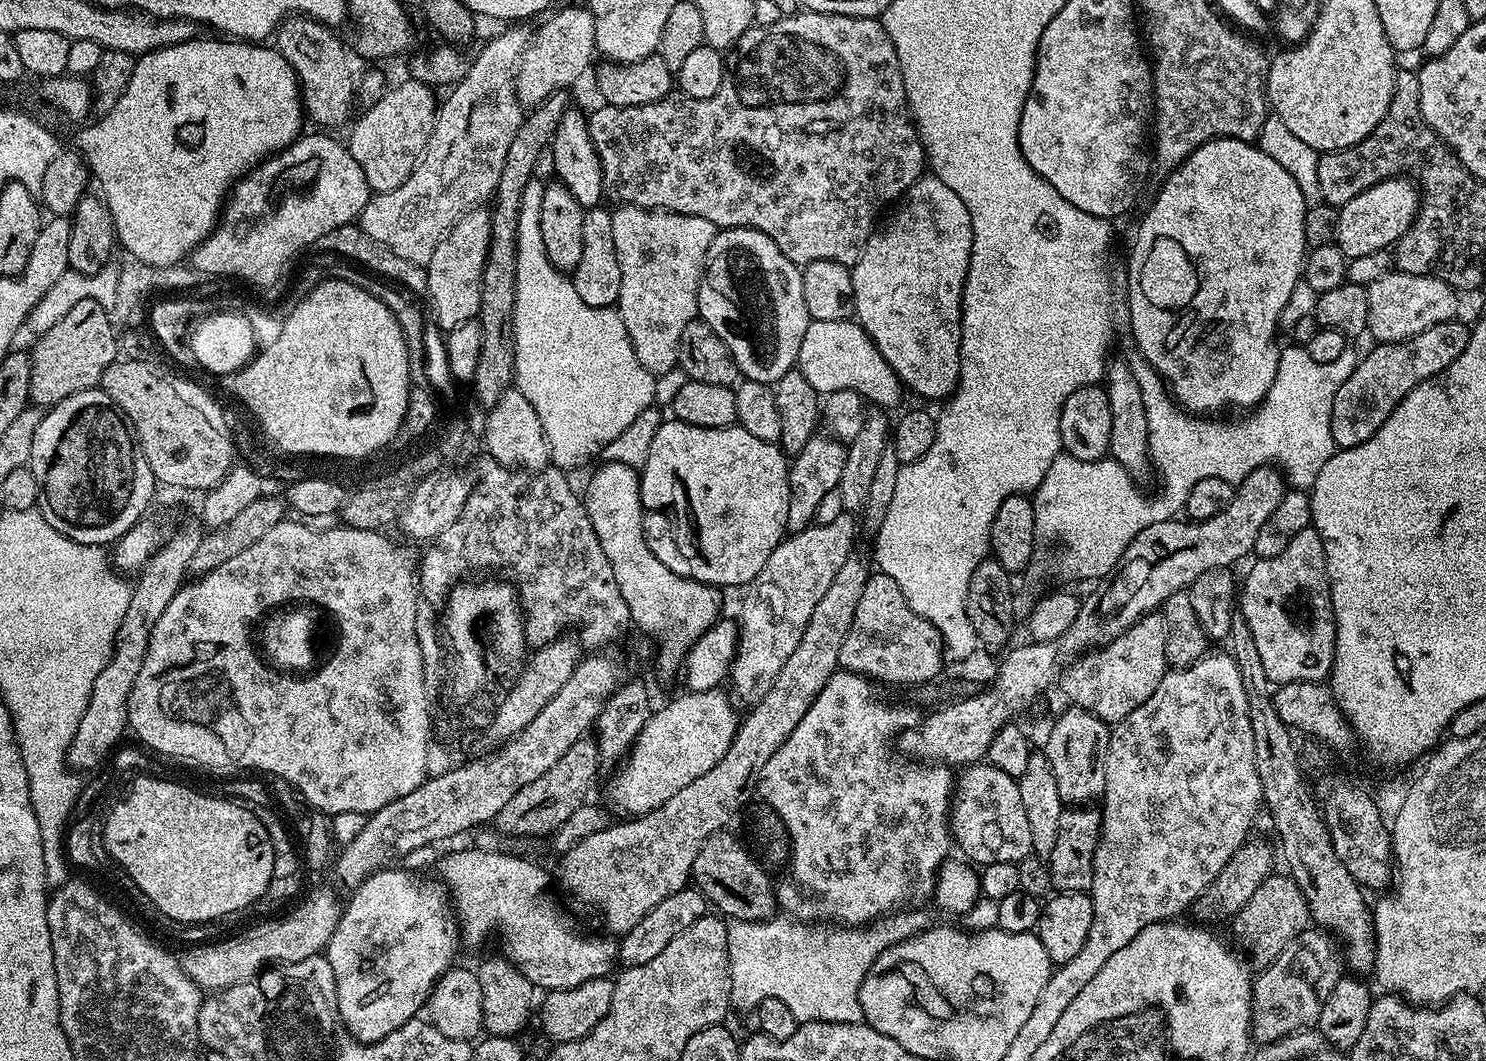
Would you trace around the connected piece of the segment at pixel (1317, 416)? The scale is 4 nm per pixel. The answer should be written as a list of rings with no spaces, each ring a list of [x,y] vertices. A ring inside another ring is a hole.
[[[1288,346],[1280,353],[1278,370],[1274,374],[1274,382],[1264,399],[1255,405],[1254,411],[1245,420],[1236,420],[1227,424],[1224,418],[1201,418],[1196,414],[1189,414],[1181,410],[1172,393],[1168,391],[1164,379],[1143,360],[1136,358],[1130,367],[1134,378],[1138,382],[1138,390],[1142,390],[1146,422],[1156,424],[1156,446],[1158,446],[1157,460],[1164,460],[1158,466],[1172,466],[1172,494],[1190,494],[1197,482],[1202,478],[1222,478],[1232,485],[1245,480],[1248,475],[1259,468],[1279,466],[1287,483],[1292,486],[1308,486],[1312,477],[1317,476],[1330,462],[1330,458],[1338,450],[1334,442],[1334,434],[1330,434],[1330,418],[1334,406],[1334,394],[1338,394],[1338,386],[1350,378],[1350,374],[1358,363],[1357,353],[1349,350],[1342,353],[1335,362],[1314,362],[1310,358],[1307,347]]]

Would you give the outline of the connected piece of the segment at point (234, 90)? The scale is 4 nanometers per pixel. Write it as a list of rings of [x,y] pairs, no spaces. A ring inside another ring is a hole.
[[[193,38],[181,44],[145,52],[139,57],[134,66],[134,74],[130,74],[130,82],[126,85],[126,90],[122,90],[122,98],[114,102],[114,110],[105,112],[99,117],[100,121],[97,124],[87,125],[84,130],[84,144],[78,149],[95,183],[96,180],[100,183],[98,192],[112,215],[119,247],[125,253],[133,255],[134,258],[157,270],[165,270],[171,268],[172,265],[187,261],[193,250],[216,227],[232,185],[251,168],[267,160],[269,156],[273,156],[284,148],[289,148],[297,136],[301,135],[303,128],[300,127],[306,124],[300,82],[290,62],[275,47],[264,48],[268,46],[260,42],[241,42],[235,38],[200,39]]]

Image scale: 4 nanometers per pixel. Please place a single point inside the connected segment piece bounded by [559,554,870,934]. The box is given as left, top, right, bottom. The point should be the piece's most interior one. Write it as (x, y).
(624, 870)

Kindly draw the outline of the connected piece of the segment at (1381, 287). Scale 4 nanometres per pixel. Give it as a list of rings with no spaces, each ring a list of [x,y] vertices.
[[[1391,270],[1380,280],[1367,285],[1367,289],[1367,335],[1373,336],[1373,341],[1382,344],[1393,344],[1406,338],[1414,338],[1414,334],[1422,334],[1422,330],[1430,330],[1430,326],[1455,320],[1458,316],[1456,289],[1451,288],[1445,280],[1439,280],[1437,276],[1419,276]]]

